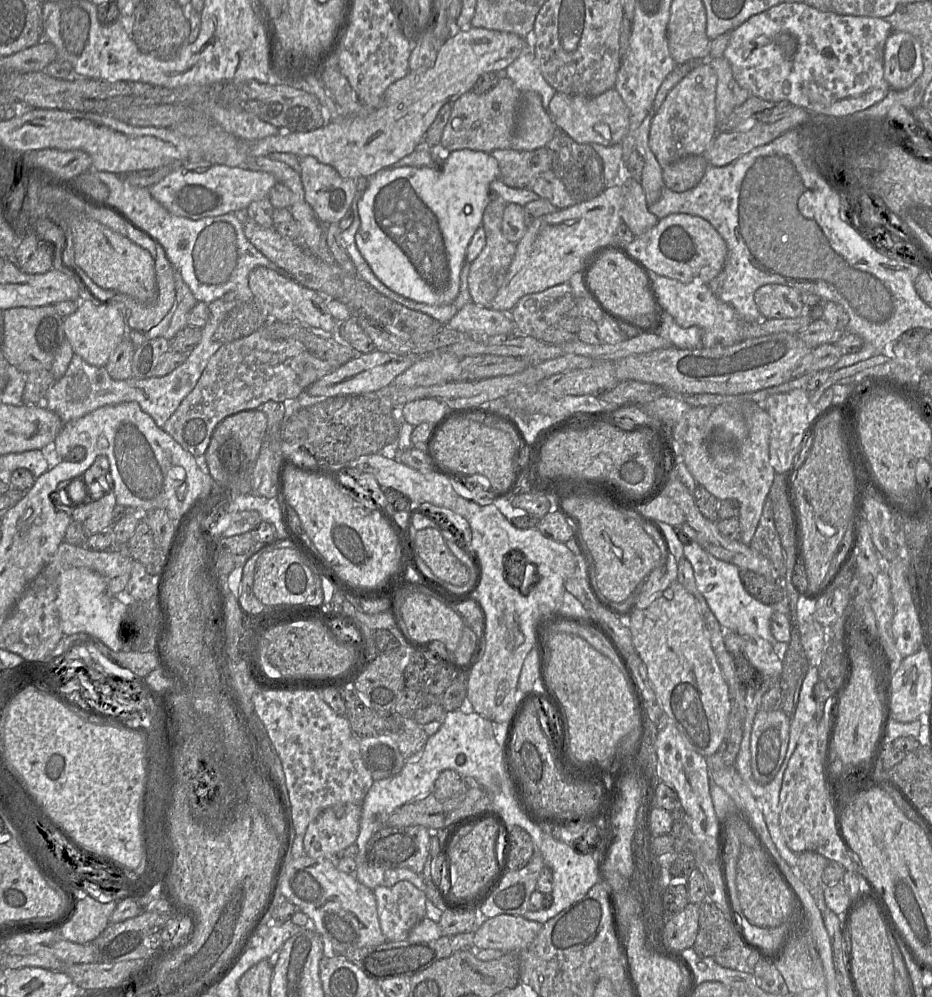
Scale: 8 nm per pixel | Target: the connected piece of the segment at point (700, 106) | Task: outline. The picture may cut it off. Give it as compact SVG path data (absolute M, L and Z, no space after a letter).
M702 60L668 93L655 113L649 131L649 147L662 168L690 155L702 155L717 133L717 77L713 67Z

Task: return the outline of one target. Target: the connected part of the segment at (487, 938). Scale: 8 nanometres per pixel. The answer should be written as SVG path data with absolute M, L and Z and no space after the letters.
M498 915L485 920L476 930L474 947L519 953L535 939L542 926L523 916Z

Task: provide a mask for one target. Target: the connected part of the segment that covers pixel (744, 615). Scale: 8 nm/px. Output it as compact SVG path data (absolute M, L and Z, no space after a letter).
M691 541L684 545L684 556L692 565L698 590L726 632L737 632L740 636L760 636L772 644L783 662L788 644L778 643L771 632L771 617L775 609L759 601L746 590L741 579L740 568L715 558L698 542Z

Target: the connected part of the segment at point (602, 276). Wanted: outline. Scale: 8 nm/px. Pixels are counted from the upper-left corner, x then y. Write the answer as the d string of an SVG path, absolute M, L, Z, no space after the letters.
M605 252L588 273L588 283L598 299L615 315L647 327L657 314L657 305L643 272L621 253Z

